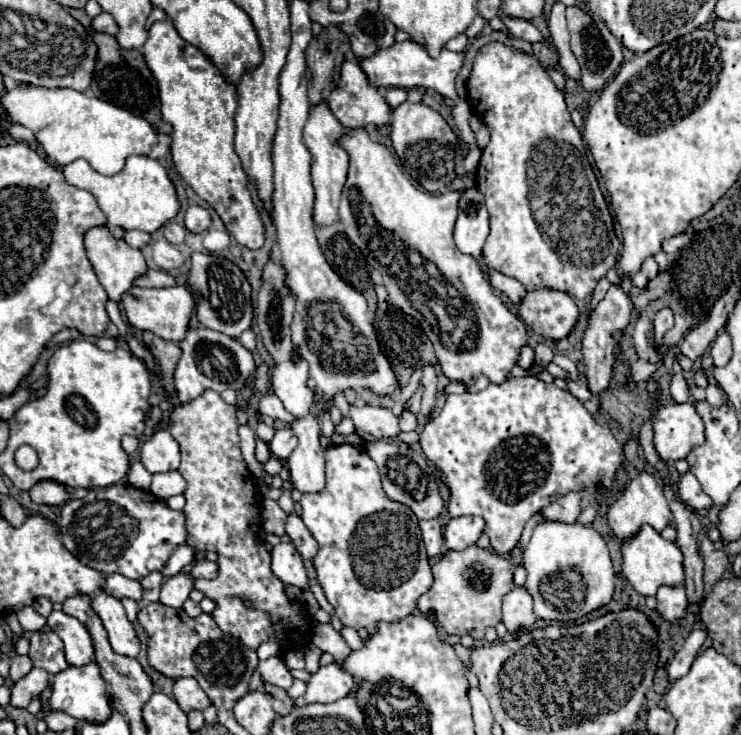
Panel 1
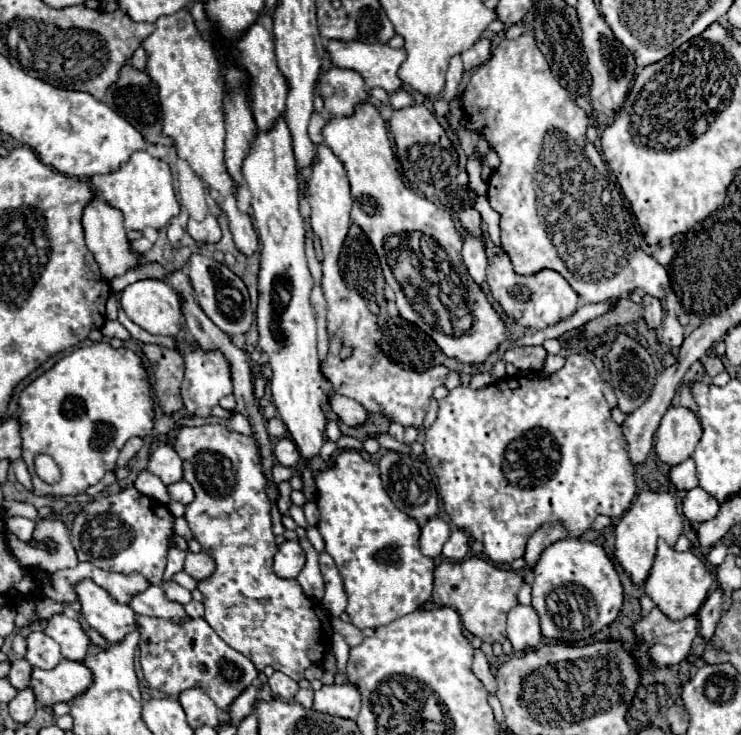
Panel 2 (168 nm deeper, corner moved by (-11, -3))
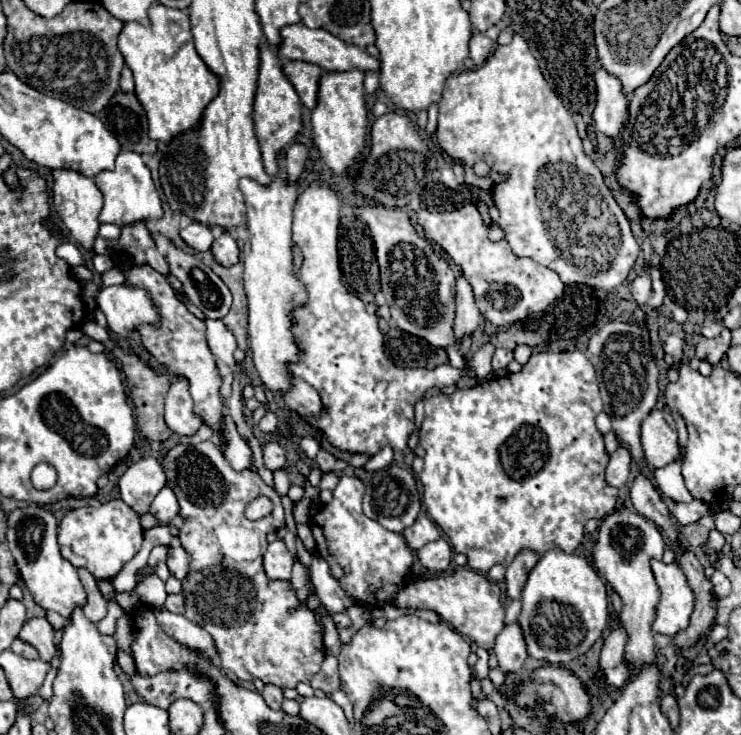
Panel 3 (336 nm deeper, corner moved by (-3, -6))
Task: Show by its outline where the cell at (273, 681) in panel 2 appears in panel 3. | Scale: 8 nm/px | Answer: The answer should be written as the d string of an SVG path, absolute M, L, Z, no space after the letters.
M266 684L266 688L264 688L262 696L264 696L266 704L268 704L268 706L270 706L272 710L280 710L280 706L282 706L282 700L284 700L284 696L282 696L282 690L280 690L278 686Z

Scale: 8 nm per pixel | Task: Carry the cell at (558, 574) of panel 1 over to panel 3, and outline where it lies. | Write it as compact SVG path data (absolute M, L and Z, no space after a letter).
M556 548L546 552L532 568L520 602L520 628L528 654L548 664L566 664L586 654L602 636L608 620L608 596L604 580L586 562L586 558L564 554Z

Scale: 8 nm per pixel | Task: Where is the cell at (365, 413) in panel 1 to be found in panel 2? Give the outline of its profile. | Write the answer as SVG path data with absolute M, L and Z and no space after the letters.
M336 393L330 399L330 405L332 405L332 411L346 425L364 425L368 421L368 411L354 399L348 399L348 397L342 397L342 395Z

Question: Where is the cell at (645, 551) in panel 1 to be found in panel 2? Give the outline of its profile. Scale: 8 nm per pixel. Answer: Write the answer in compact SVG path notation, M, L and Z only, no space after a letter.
M664 539L658 541L658 551L654 557L654 565L644 581L644 593L670 617L670 619L682 619L686 615L696 615L702 603L708 597L708 591L714 583L714 575L706 569L706 565L692 553L684 551L678 553L670 545L666 545Z

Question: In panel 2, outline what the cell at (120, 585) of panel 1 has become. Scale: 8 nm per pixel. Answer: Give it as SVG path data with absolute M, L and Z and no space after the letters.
M148 585L148 589L134 595L130 601L130 607L138 615L162 617L162 619L172 619L172 621L184 621L186 619L184 607L180 603L168 601L160 585Z

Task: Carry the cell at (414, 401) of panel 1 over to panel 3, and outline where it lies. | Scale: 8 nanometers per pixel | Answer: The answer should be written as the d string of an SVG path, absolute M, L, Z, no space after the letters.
M310 184L294 206L292 240L302 250L304 262L298 270L300 282L306 286L308 300L290 312L292 336L300 350L298 362L290 362L286 368L292 376L312 384L322 398L322 412L304 418L310 426L320 430L324 438L342 452L374 456L380 448L392 446L394 452L402 452L414 430L414 404L432 386L454 386L464 374L448 364L434 370L428 368L398 368L384 352L384 334L378 328L378 316L368 314L364 302L350 294L340 278L338 264L338 224L340 224L340 200L328 184Z

